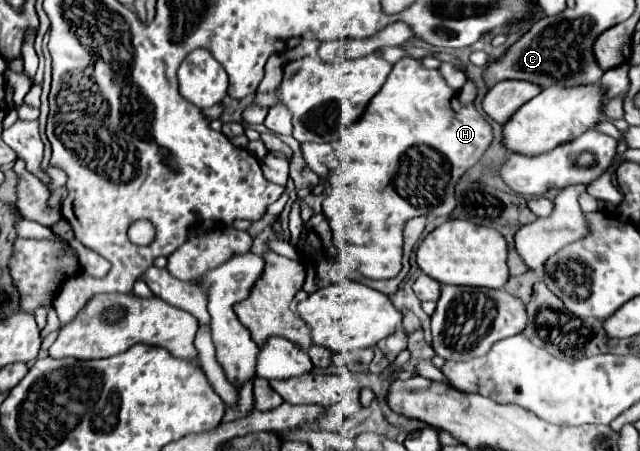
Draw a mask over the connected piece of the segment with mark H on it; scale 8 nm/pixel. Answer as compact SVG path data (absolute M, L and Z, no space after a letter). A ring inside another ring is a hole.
M403 58L399 60L385 86L381 88L381 94L377 94L377 98L373 98L373 102L369 102L365 114L349 128L341 128L341 138L337 138L337 142L329 142L329 144L301 144L301 152L303 152L303 158L307 162L307 166L321 178L325 180L329 186L331 186L331 196L323 202L323 210L327 214L327 220L331 224L331 230L333 230L333 238L335 242L339 244L341 240L345 242L345 250L349 254L349 262L351 262L351 268L357 270L359 274L363 274L365 278L371 278L371 280L389 280L389 278L395 278L399 272L401 272L401 258L403 258L403 226L407 220L411 218L417 218L417 216L427 216L427 214L433 214L433 216L447 216L453 212L455 208L455 184L457 180L461 178L461 174L465 174L471 166L475 166L479 162L479 154L483 154L489 144L493 140L493 130L489 126L489 122L481 116L481 112L475 108L475 104L461 104L459 98L457 98L457 92L453 88L449 88L443 80L443 76L437 72L437 70L427 70L421 66L419 60L415 58ZM339 202L341 202L341 208L347 208L347 204L353 204L353 214L355 216L347 216L347 224L341 226L341 222L337 224L337 216L339 216Z

